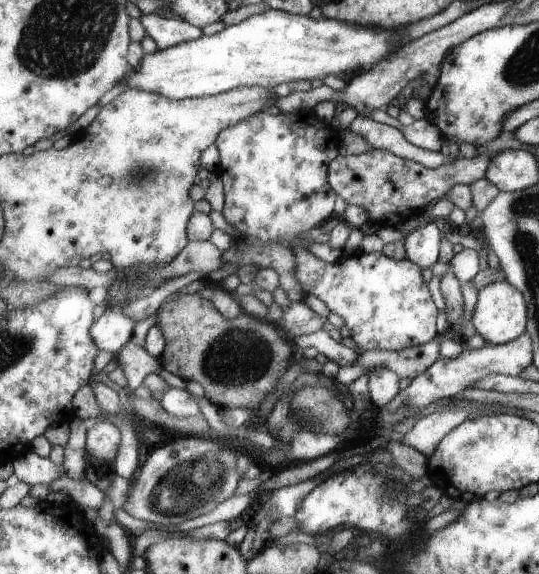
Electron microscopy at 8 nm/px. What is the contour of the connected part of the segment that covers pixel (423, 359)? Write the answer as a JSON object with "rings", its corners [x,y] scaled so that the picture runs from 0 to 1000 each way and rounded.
{"rings":[[[809,589],[768,606],[750,606],[742,613],[716,610],[686,610],[666,617],[657,634],[631,639],[625,657],[627,667],[649,672],[672,655],[685,652],[686,643],[711,639],[729,646],[738,657],[768,660],[794,645],[814,625],[814,596]]]}

